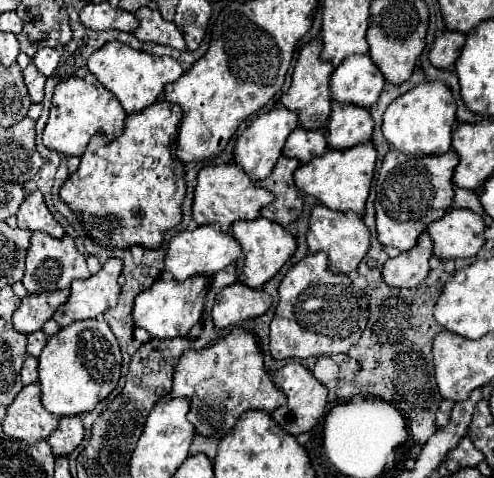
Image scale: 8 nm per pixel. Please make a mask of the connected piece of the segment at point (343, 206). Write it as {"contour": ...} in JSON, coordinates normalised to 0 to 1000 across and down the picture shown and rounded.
{"contour":[[[725,301],[700,314],[664,314],[656,326],[632,331],[623,343],[611,343],[599,364],[599,389],[615,402],[648,418],[656,431],[672,439],[692,444],[721,444],[737,448],[741,414],[749,402],[749,385],[757,372],[757,347],[761,347],[761,314],[753,301]]]}

